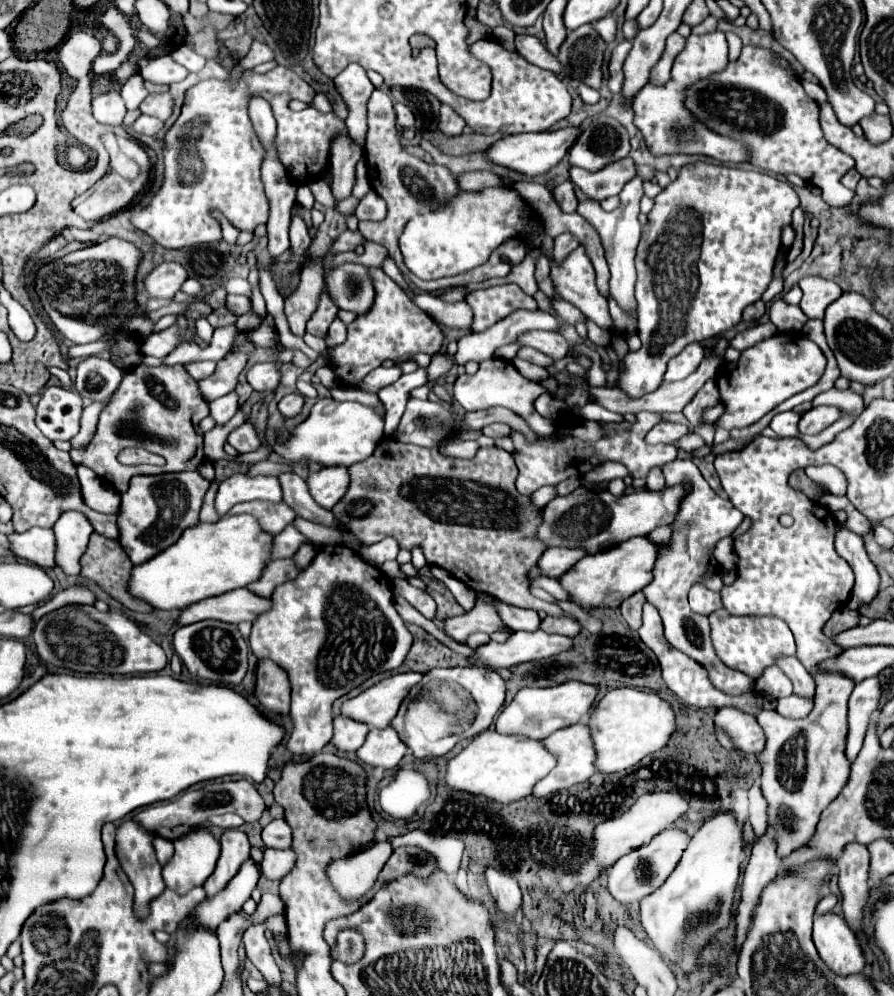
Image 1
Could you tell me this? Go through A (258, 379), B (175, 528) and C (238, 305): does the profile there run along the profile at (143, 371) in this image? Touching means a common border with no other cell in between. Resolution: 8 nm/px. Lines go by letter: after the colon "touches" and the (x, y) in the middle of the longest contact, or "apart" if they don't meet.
A: apart
B: touches (156, 474)
C: apart

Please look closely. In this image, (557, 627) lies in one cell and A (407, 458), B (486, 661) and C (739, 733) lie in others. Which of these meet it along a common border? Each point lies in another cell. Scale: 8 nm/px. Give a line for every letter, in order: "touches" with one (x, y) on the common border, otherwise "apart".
A: touches (553, 615)
B: touches (556, 633)
C: apart

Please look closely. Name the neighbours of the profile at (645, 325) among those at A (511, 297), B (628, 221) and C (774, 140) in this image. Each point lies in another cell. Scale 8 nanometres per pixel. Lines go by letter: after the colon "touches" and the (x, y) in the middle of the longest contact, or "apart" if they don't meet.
A: apart
B: touches (636, 271)
C: touches (770, 173)

